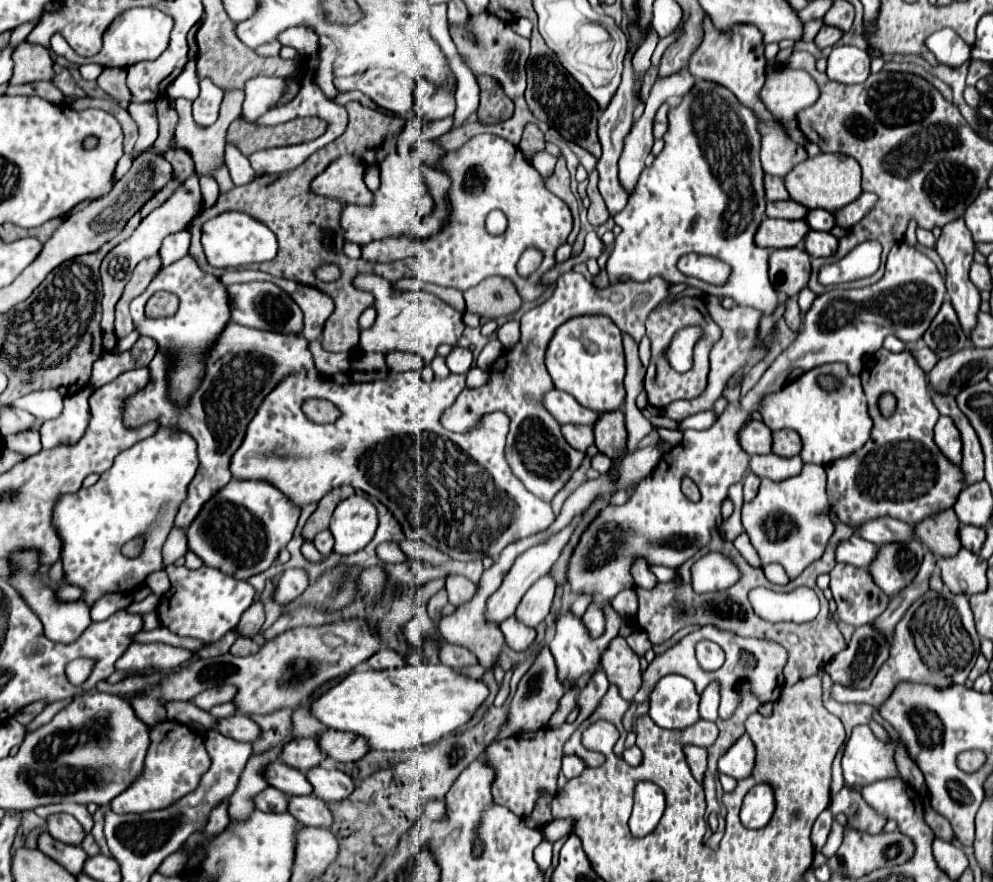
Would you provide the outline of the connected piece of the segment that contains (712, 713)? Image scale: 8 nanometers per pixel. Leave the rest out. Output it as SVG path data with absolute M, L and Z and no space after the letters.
M712 681L704 693L702 693L702 701L700 701L700 717L706 721L716 721L718 719L718 705L720 705L720 683Z

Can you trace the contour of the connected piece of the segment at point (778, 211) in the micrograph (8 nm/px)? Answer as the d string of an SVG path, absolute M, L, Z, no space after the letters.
M792 199L788 201L774 201L774 203L768 203L766 205L766 215L772 217L772 219L806 219L808 215L808 209Z

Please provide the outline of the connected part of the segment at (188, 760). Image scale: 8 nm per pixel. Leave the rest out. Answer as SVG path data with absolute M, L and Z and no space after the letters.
M162 721L150 731L150 753L146 755L146 769L126 793L120 793L110 807L114 813L146 813L156 809L166 809L174 801L192 793L202 775L210 769L210 757L204 749L202 737L198 737L190 727L176 721Z

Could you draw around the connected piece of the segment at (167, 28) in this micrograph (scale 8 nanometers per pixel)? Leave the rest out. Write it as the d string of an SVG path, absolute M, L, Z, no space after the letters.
M138 7L138 9L128 9L126 13L122 13L120 17L114 19L110 29L106 29L106 33L104 33L104 45L102 45L100 53L96 53L92 57L80 57L74 53L74 49L66 43L66 39L62 35L52 37L52 51L60 57L66 57L70 63L76 63L76 65L98 63L102 67L126 69L138 61L160 57L164 53L164 49L168 47L172 29L174 29L174 19L170 15L166 15L154 7Z

